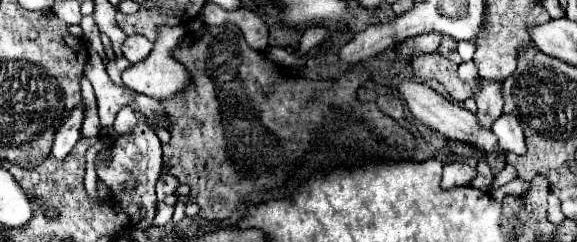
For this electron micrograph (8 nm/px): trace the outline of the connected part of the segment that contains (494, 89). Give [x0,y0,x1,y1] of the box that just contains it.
[476,78,502,130]

